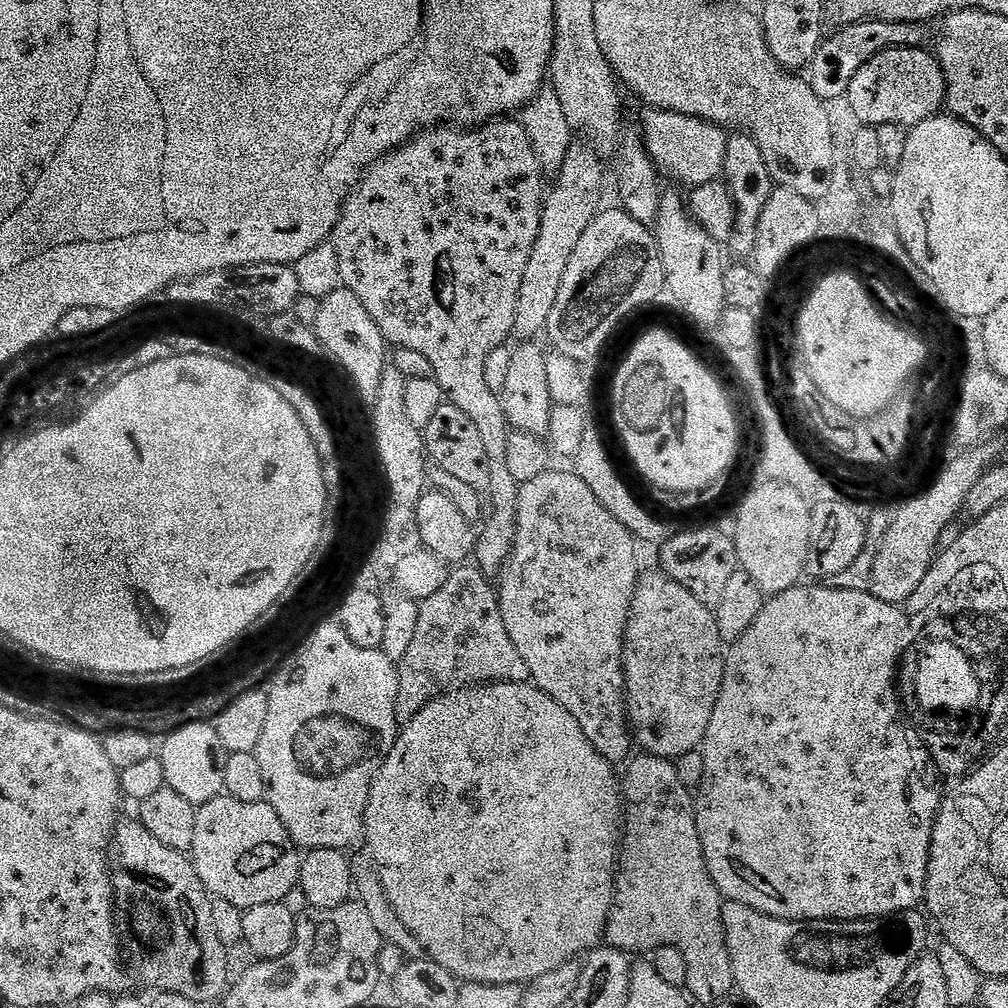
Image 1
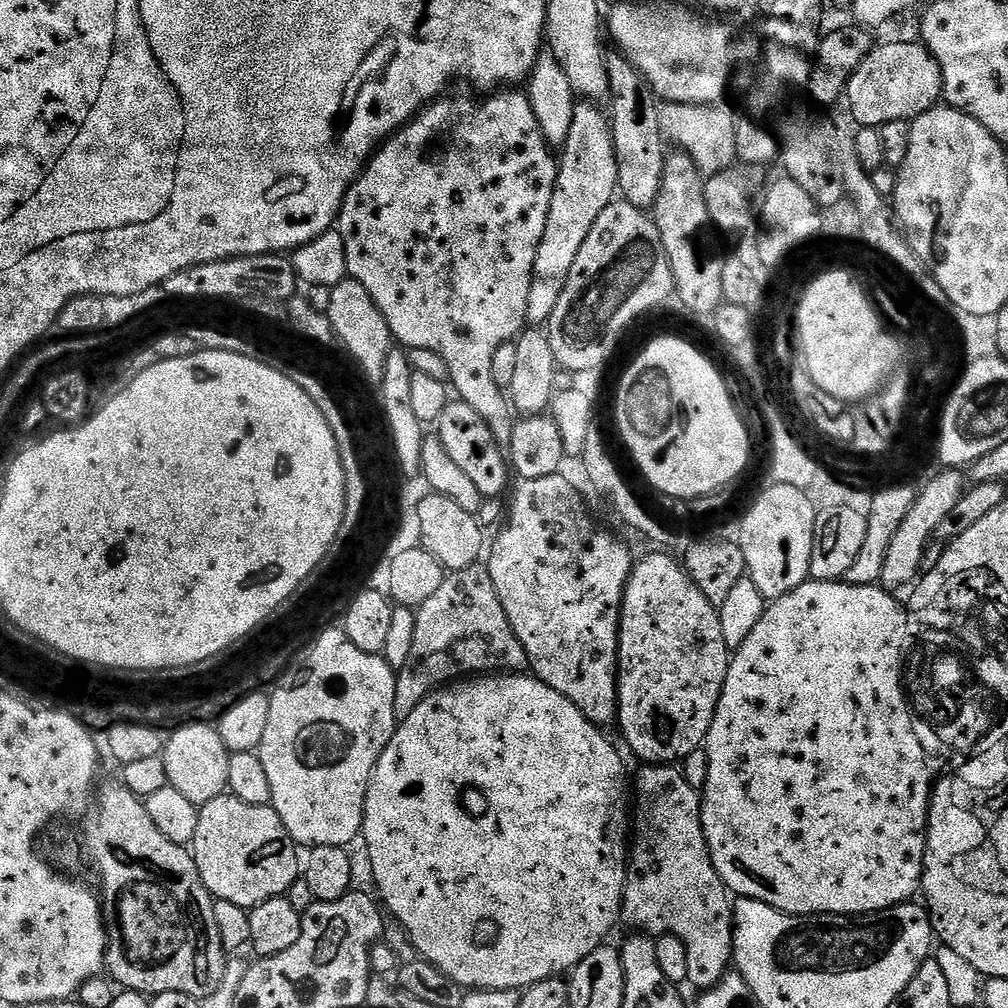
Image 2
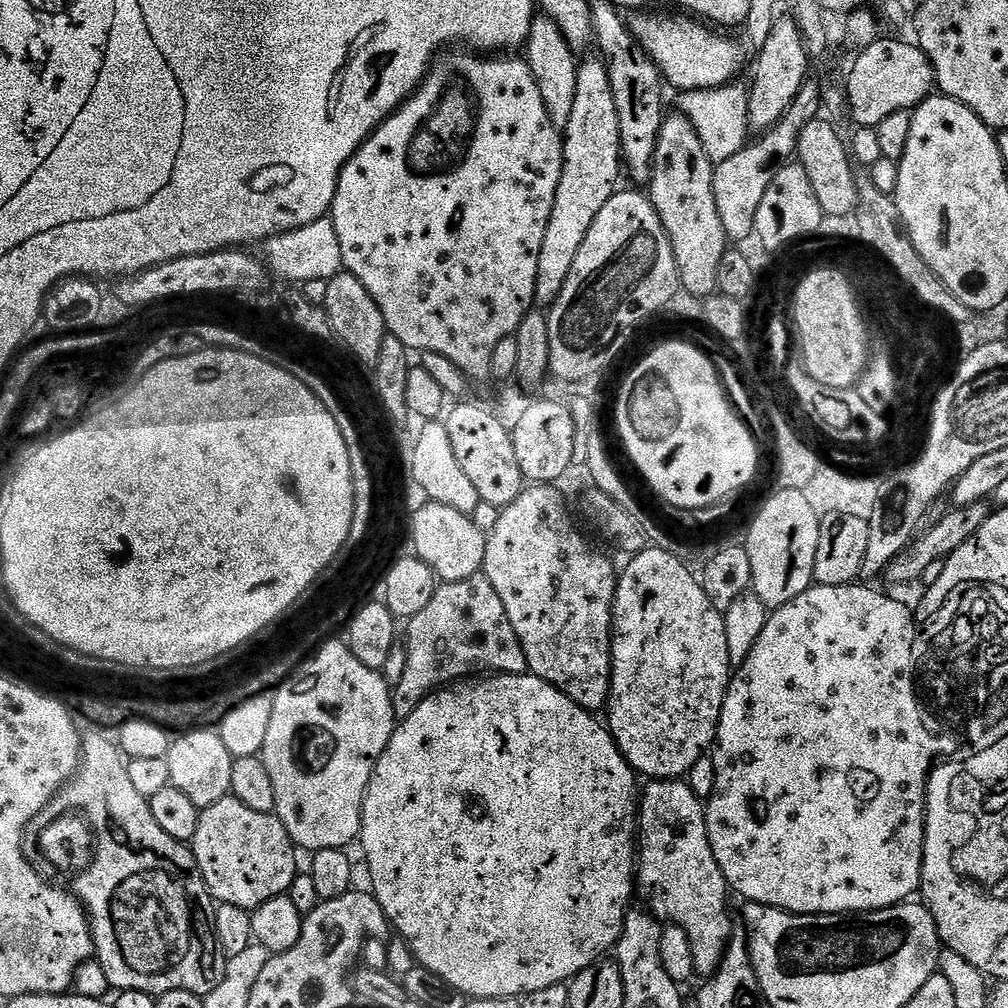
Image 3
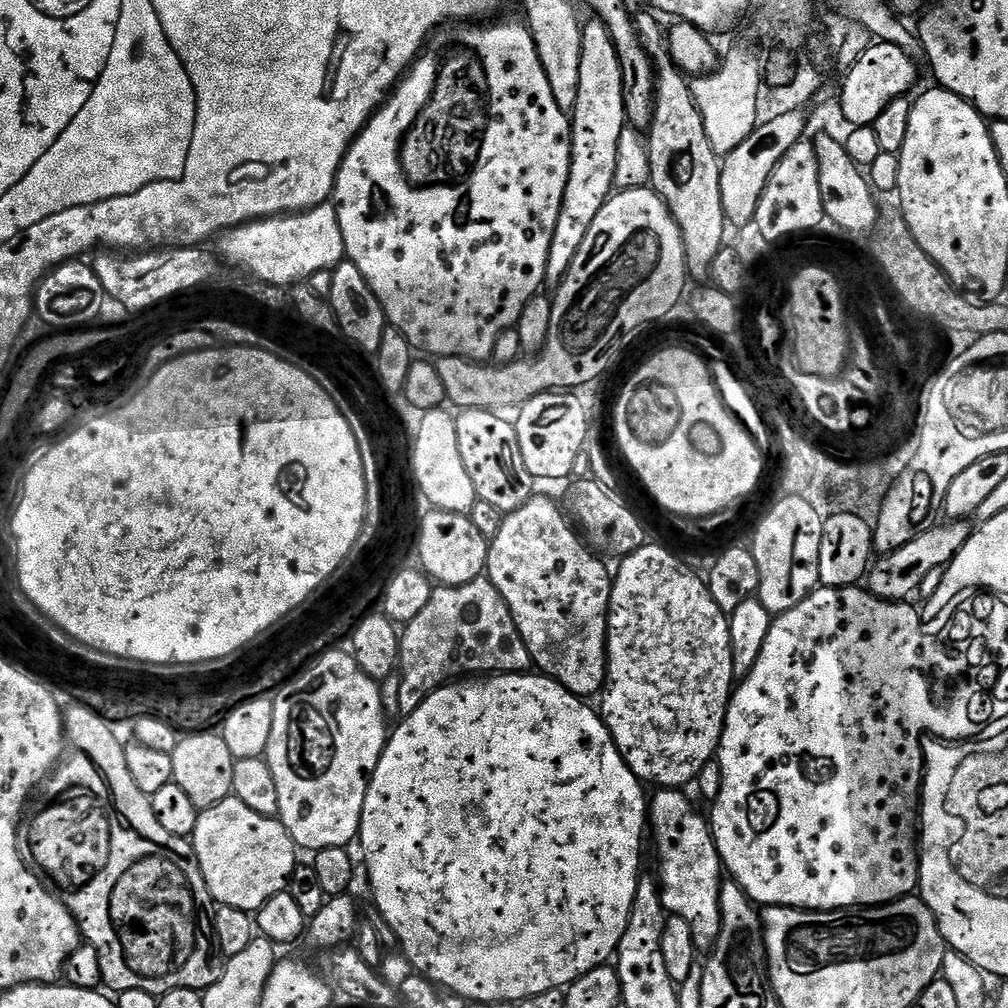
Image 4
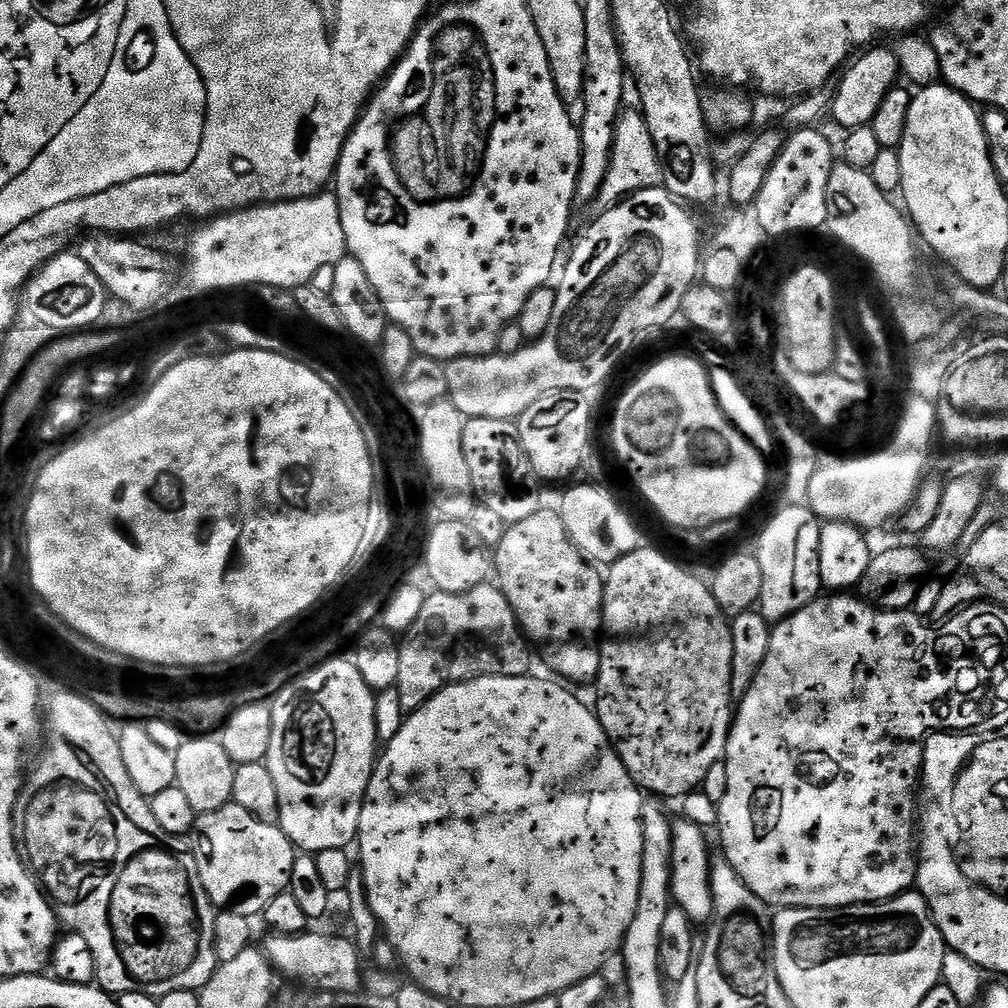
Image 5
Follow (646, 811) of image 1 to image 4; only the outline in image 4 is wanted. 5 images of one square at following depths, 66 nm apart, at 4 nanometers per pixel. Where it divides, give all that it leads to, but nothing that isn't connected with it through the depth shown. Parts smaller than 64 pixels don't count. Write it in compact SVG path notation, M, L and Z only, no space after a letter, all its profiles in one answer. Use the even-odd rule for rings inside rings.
M660 788L653 791L648 801L648 819L650 836L656 843L656 860L660 863L658 879L660 894L665 913L682 918L686 926L690 926L690 934L694 934L696 951L707 954L716 945L720 933L720 886L722 883L722 865L716 843L712 837L709 821L696 813L696 808L683 795L683 791L674 788Z

